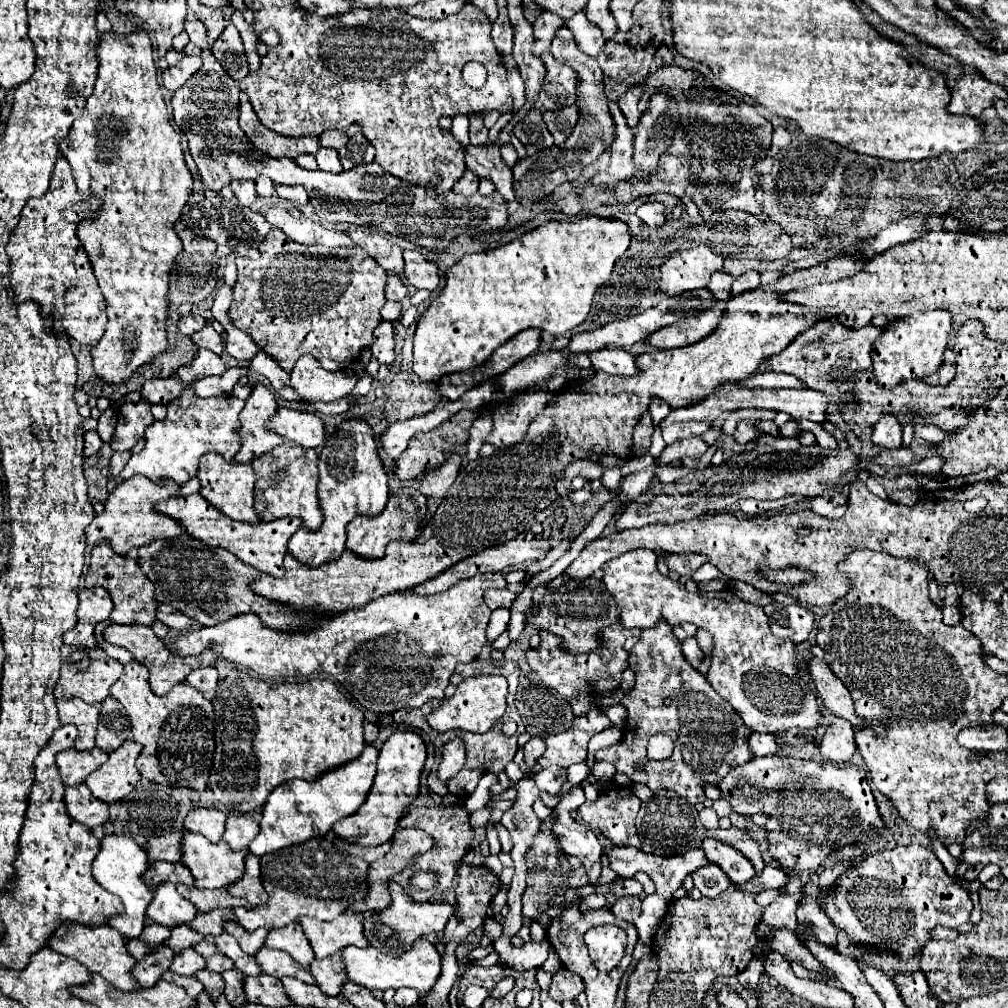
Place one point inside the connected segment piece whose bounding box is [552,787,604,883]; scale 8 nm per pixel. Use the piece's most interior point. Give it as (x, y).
(576, 840)

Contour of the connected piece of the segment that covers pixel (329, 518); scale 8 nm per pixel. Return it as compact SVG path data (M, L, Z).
M346 419L336 429L336 433L328 439L328 445L320 451L318 471L318 495L320 509L324 511L324 523L316 533L302 527L288 541L288 553L296 555L296 559L308 567L320 567L340 557L346 543L346 525L358 515L380 515L388 501L388 477L378 459L372 429L362 419Z

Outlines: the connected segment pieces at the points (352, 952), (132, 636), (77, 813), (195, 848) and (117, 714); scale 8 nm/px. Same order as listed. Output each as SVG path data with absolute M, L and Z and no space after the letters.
M418 939L412 949L408 953L404 953L402 957L390 957L390 955L384 955L380 951L376 951L374 947L346 947L342 949L342 959L344 959L344 965L348 969L348 979L358 983L358 985L364 985L366 989L374 991L374 989L382 989L386 991L388 987L392 989L402 989L402 987L410 987L410 989L416 989L418 993L428 993L432 991L438 975L440 975L440 965L442 965L442 955L438 953L436 945L430 943L428 939Z
M112 623L108 625L104 631L102 631L104 639L108 643L114 643L118 647L124 647L132 659L136 659L138 663L142 663L144 667L148 667L150 671L150 689L156 693L156 695L166 695L174 685L182 683L186 679L186 675L194 669L194 667L206 667L208 665L214 665L214 653L212 651L206 651L202 653L200 657L178 657L178 655L172 655L162 639L158 639L154 635L154 631L150 627L142 627L142 625L118 625L118 623Z
M84 783L76 785L76 787L66 787L64 803L66 803L68 815L74 821L86 825L88 829L100 827L100 825L104 825L108 821L108 803L98 801L88 791L88 787Z
M184 831L182 863L192 871L198 889L224 889L244 875L248 849L232 851L228 843L210 843L204 835Z
M106 697L100 709L96 747L104 749L106 753L112 753L130 737L132 731L130 731L130 719L126 715L126 709L114 697Z

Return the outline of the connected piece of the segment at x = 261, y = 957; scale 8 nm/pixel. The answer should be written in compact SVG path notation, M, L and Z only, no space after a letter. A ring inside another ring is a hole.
M262 947L258 953L256 953L256 961L262 965L264 973L272 975L272 977L296 977L296 973L302 969L288 953L284 951L276 951L276 949L268 949L268 947Z

